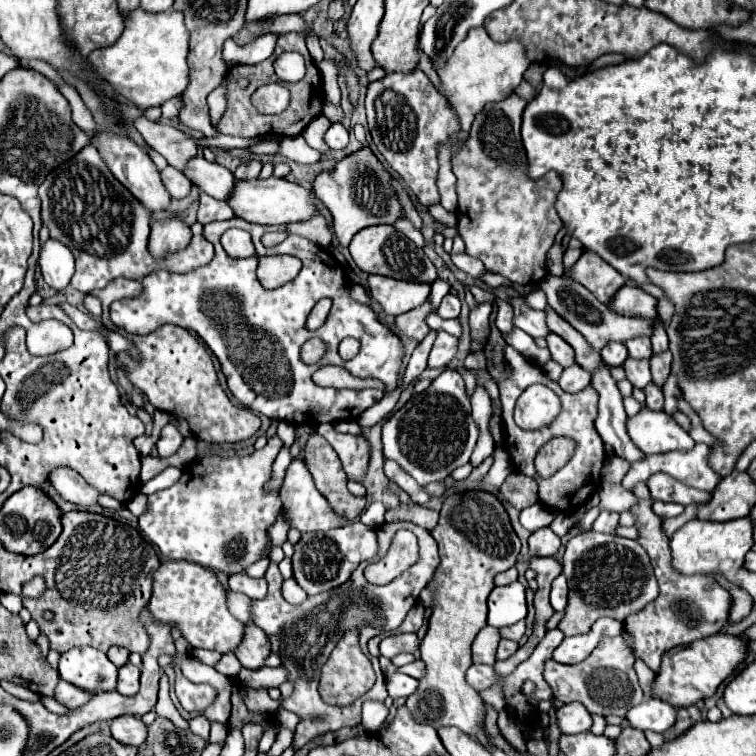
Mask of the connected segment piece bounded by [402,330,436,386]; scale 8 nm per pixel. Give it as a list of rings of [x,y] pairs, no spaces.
[[[430,330],[430,334],[416,346],[416,350],[412,352],[412,356],[410,356],[410,362],[408,362],[408,366],[406,366],[406,370],[404,370],[404,386],[408,386],[408,384],[412,384],[414,380],[416,380],[416,376],[422,372],[422,370],[426,370],[426,360],[428,360],[428,354],[430,354],[430,350],[432,350],[432,344],[434,344],[434,340],[436,340],[436,330]]]

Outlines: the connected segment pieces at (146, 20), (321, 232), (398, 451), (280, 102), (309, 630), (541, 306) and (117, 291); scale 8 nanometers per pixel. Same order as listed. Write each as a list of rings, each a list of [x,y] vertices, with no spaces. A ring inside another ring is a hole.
[[[138,8],[130,18],[126,18],[122,36],[112,46],[94,50],[88,60],[118,90],[118,94],[122,94],[136,106],[162,106],[164,100],[180,96],[190,82],[186,64],[188,40],[190,32],[184,24],[182,12],[166,10],[150,14]]]
[[[318,214],[318,218],[312,218],[310,222],[296,222],[294,226],[288,226],[288,232],[304,236],[324,250],[332,242],[332,232],[330,232],[330,228],[326,226],[326,220],[320,214]]]
[[[444,370],[424,392],[414,394],[382,424],[384,458],[398,462],[422,486],[448,478],[452,470],[468,464],[480,436],[470,410],[462,376],[456,370]]]
[[[266,84],[251,96],[251,103],[262,114],[274,114],[286,110],[290,102],[290,92],[282,84]]]
[[[410,522],[382,524],[376,530],[378,532],[378,542],[380,542],[380,554],[384,554],[384,550],[392,544],[392,536],[398,532],[398,528],[406,528],[406,530],[410,530],[418,536],[420,562],[414,564],[412,568],[408,568],[400,578],[392,580],[386,586],[374,586],[374,584],[366,582],[362,570],[356,570],[352,574],[352,578],[346,584],[342,584],[340,588],[334,588],[330,592],[322,592],[318,596],[310,596],[304,604],[292,606],[282,598],[284,579],[278,565],[272,562],[265,574],[264,578],[268,584],[268,596],[266,596],[266,600],[254,602],[254,624],[260,626],[268,634],[270,644],[272,644],[272,652],[280,654],[282,664],[288,664],[288,672],[290,672],[288,680],[294,682],[294,692],[286,700],[286,708],[302,718],[300,724],[296,726],[296,736],[294,736],[294,746],[292,746],[294,750],[300,750],[310,740],[314,740],[316,736],[322,736],[326,732],[334,732],[334,730],[340,730],[340,728],[346,728],[346,726],[348,728],[358,726],[360,724],[360,714],[362,714],[362,704],[366,700],[384,700],[388,696],[379,658],[370,655],[368,652],[368,640],[372,636],[380,634],[380,632],[394,630],[404,620],[406,612],[418,602],[418,596],[420,596],[422,588],[426,588],[430,576],[434,574],[434,570],[440,564],[438,546],[436,546],[434,538],[430,536],[430,532],[426,528],[420,528],[420,526],[410,524]],[[374,618],[386,618],[386,626],[384,628],[372,628],[368,622],[374,620]],[[350,628],[360,628],[360,646],[374,664],[376,684],[360,700],[352,702],[350,706],[336,708],[336,706],[328,706],[326,702],[322,702],[322,698],[318,694],[318,678],[320,678],[322,664],[328,660],[330,652],[334,650],[336,642],[340,640],[340,632],[350,630]],[[310,716],[320,716],[320,720],[310,720]]]
[[[536,290],[536,292],[530,292],[526,296],[522,296],[524,302],[532,308],[532,310],[546,310],[546,296],[542,294],[542,290]]]
[[[116,278],[114,282],[110,282],[110,286],[102,288],[102,290],[92,290],[90,294],[94,294],[100,302],[102,302],[102,324],[110,330],[118,330],[116,324],[112,324],[110,320],[110,314],[108,314],[108,308],[112,304],[112,300],[118,300],[118,298],[124,298],[124,296],[136,296],[138,294],[138,288],[142,284],[138,280],[128,280],[128,278]]]

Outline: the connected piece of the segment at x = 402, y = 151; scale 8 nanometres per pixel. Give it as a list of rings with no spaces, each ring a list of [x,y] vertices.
[[[420,68],[414,70],[414,74],[388,74],[372,82],[364,104],[372,140],[388,166],[404,180],[404,186],[422,206],[438,204],[438,146],[450,142],[460,132],[458,114],[448,106],[446,98],[434,90]]]

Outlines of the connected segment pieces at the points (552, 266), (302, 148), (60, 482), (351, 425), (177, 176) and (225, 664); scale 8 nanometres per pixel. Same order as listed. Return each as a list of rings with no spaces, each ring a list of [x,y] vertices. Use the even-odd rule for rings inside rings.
[[[554,244],[550,248],[550,254],[548,254],[548,270],[550,274],[554,276],[562,276],[562,246],[560,244]]]
[[[303,136],[283,137],[278,156],[284,160],[292,160],[298,164],[316,164],[320,160],[320,152],[312,150]]]
[[[54,468],[50,472],[50,482],[52,486],[60,492],[60,496],[72,504],[78,506],[94,506],[98,492],[90,488],[80,474],[72,468]]]
[[[338,420],[338,422],[334,422],[334,428],[338,430],[338,432],[346,432],[346,434],[362,434],[362,428],[358,426],[358,422],[348,422],[348,420]]]
[[[168,166],[160,172],[160,176],[162,176],[162,182],[164,182],[164,186],[166,186],[166,190],[170,192],[172,198],[180,200],[180,198],[186,198],[190,194],[192,182],[180,170]]]
[[[226,654],[226,656],[222,656],[222,660],[214,668],[220,674],[226,674],[226,676],[238,676],[242,666],[240,666],[240,662],[238,662],[238,658],[234,654]]]

